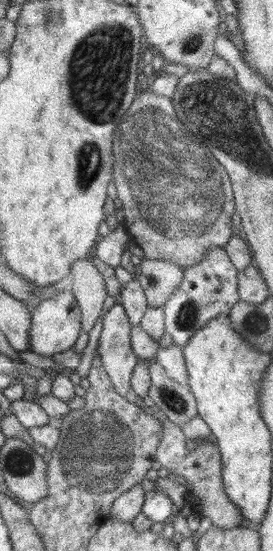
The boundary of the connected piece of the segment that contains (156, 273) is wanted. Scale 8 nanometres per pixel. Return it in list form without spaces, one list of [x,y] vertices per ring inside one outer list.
[[[142,258],[134,278],[141,284],[147,306],[163,309],[184,280],[184,267],[173,262]]]

